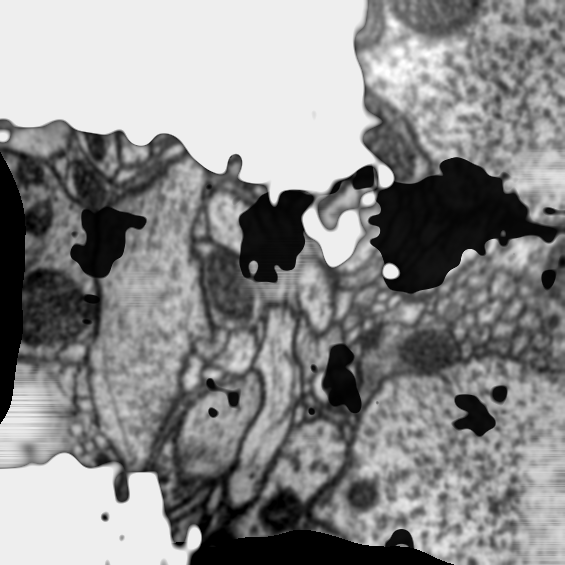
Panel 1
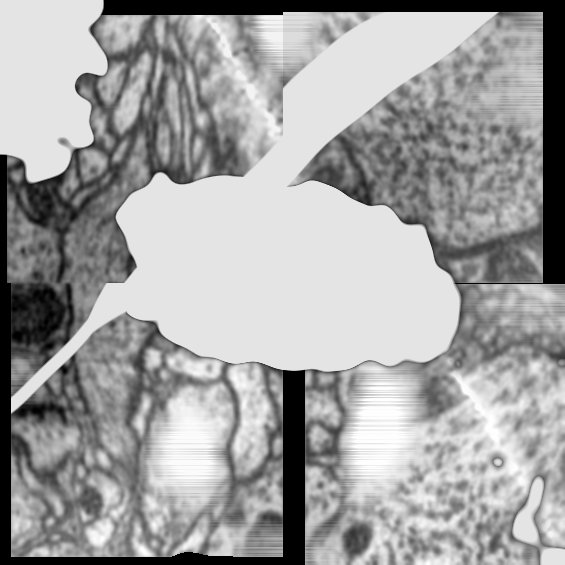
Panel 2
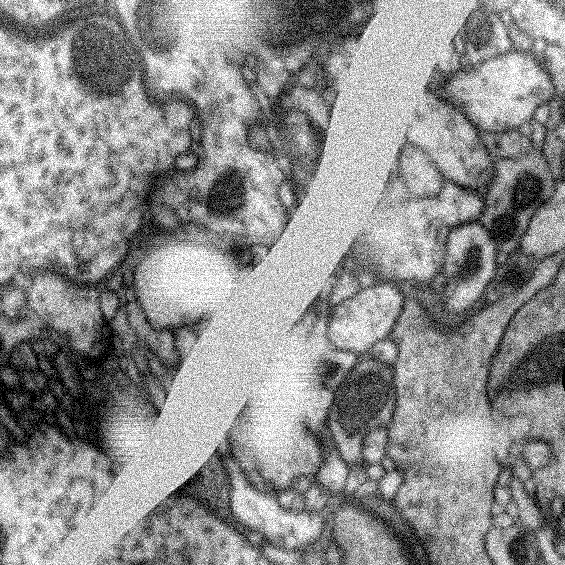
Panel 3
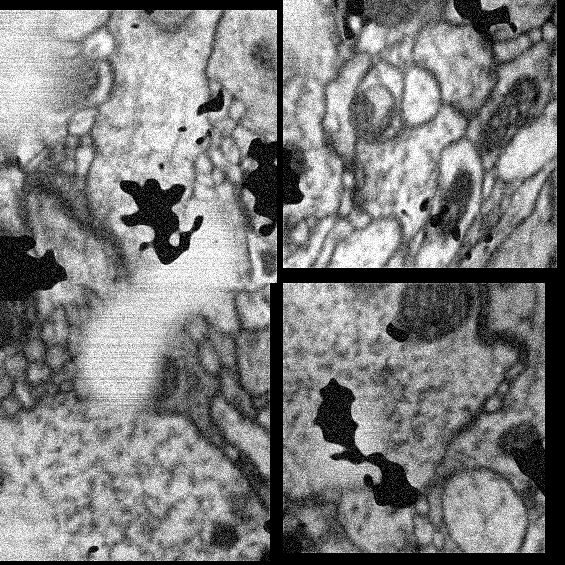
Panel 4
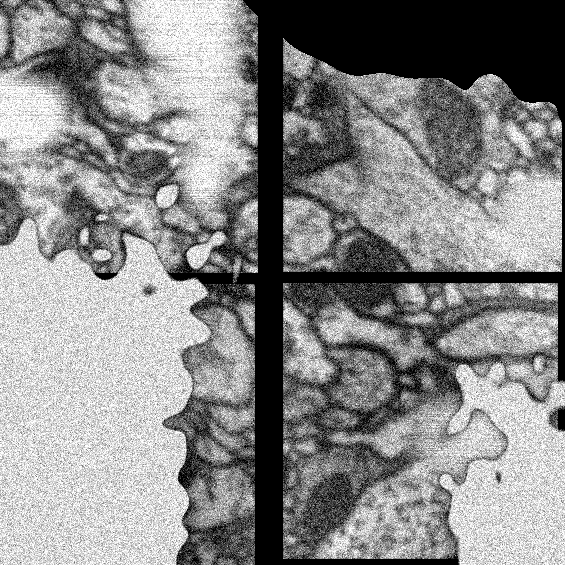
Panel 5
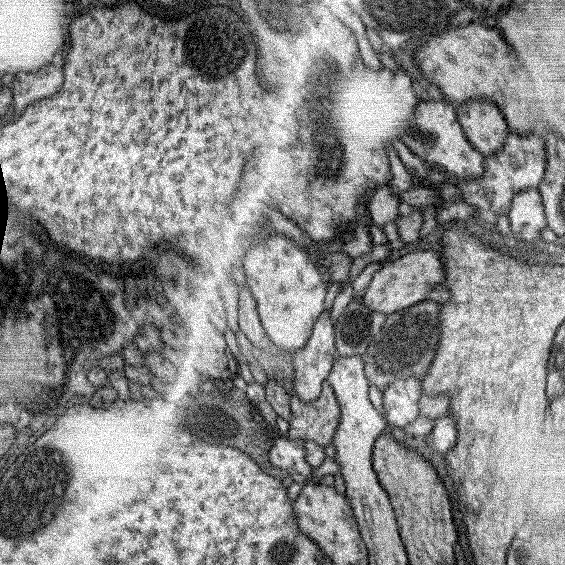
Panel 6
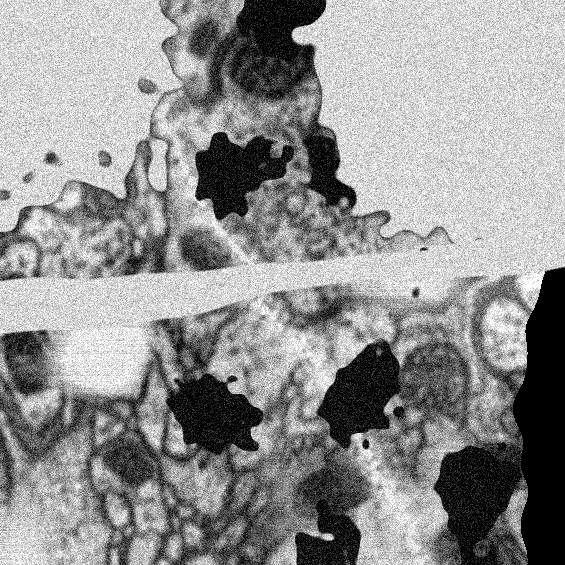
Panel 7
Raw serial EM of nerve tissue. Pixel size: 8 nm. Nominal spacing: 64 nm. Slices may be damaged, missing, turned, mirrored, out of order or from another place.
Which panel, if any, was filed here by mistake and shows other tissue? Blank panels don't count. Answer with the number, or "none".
none

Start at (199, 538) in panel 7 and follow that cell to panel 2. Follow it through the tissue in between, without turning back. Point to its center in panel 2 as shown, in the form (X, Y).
(320, 440)

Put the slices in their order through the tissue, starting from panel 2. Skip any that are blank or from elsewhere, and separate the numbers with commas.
2, 1, 6, 5, 3, 4, 7

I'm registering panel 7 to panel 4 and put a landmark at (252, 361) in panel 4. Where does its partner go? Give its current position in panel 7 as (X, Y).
(218, 490)

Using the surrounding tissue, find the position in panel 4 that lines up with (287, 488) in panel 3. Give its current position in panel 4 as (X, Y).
(261, 406)

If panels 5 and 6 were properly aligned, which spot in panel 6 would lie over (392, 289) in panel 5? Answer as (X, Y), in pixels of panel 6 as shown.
(400, 380)

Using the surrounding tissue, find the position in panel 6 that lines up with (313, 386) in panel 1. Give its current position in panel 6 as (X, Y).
(319, 455)

